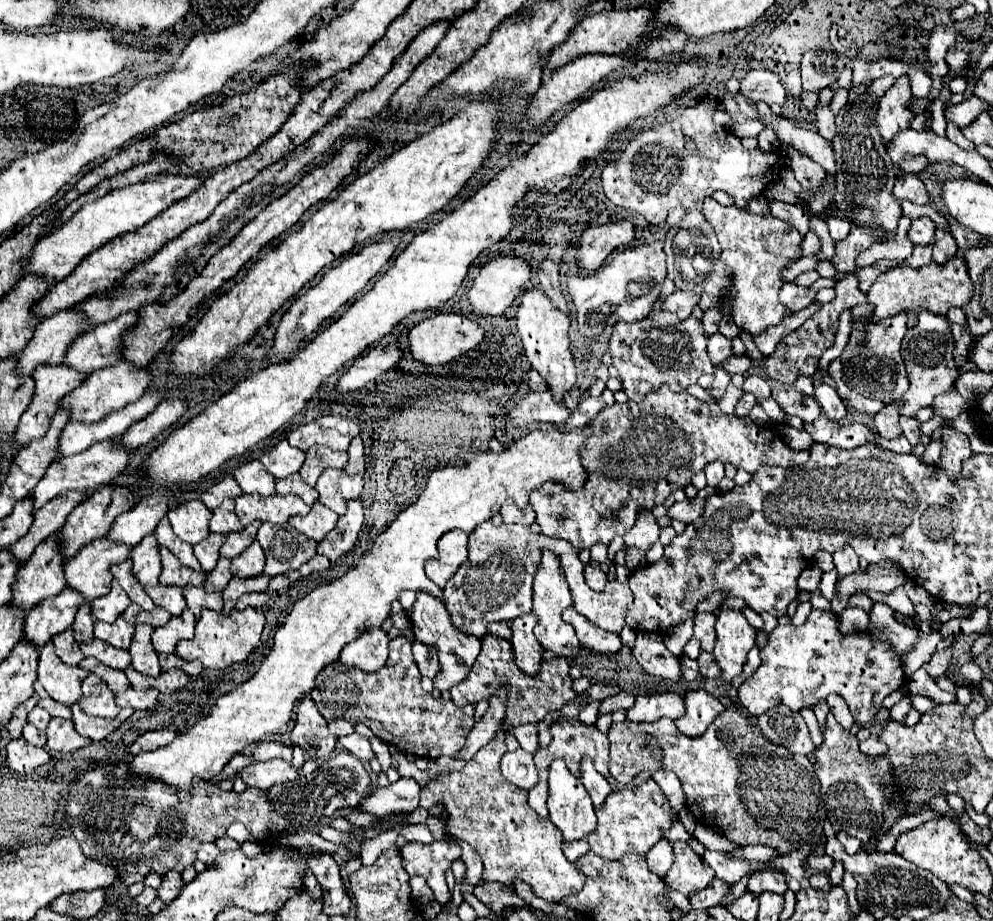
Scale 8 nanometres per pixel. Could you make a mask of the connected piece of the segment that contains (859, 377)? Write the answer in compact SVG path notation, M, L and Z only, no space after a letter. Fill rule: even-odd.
M869 314L863 320L857 320L849 342L839 358L829 364L829 374L837 382L837 392L849 402L851 408L865 414L877 414L889 402L899 402L905 390L909 388L909 374L901 356L901 340L907 332L907 314L889 316L885 320L875 320Z

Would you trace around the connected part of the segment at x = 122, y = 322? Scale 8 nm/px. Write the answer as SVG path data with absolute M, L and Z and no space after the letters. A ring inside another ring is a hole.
M125 312L121 318L105 322L87 334L77 336L67 352L63 366L69 366L77 372L91 374L105 366L115 366L119 362L119 344L121 334L131 330L137 322L137 312Z

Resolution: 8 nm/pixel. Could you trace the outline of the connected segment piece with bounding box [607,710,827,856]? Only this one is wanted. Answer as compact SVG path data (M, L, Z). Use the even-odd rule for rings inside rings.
M735 710L721 712L709 730L701 738L689 738L681 734L673 720L661 718L657 722L613 722L609 732L611 742L611 762L609 772L619 784L631 784L635 768L639 772L673 772L685 790L687 808L697 818L697 822L713 826L719 834L727 836L735 844L763 844L771 846L777 854L791 854L803 844L817 844L823 836L823 822L827 818L825 806L821 806L819 782L813 774L813 766L807 756L793 754L785 746L771 744L761 730L757 730L757 720L753 716L739 714Z

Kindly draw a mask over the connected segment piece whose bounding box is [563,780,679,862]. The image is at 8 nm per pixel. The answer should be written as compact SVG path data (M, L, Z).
M649 780L641 786L623 788L613 794L609 794L607 802L595 810L597 812L597 830L589 834L589 838L583 838L579 842L565 842L563 850L571 862L575 862L579 856L593 850L601 858L617 860L621 854L647 854L651 846L663 838L663 834L671 828L675 820L679 820L677 810L671 808L667 796L661 792L659 784L655 780Z

